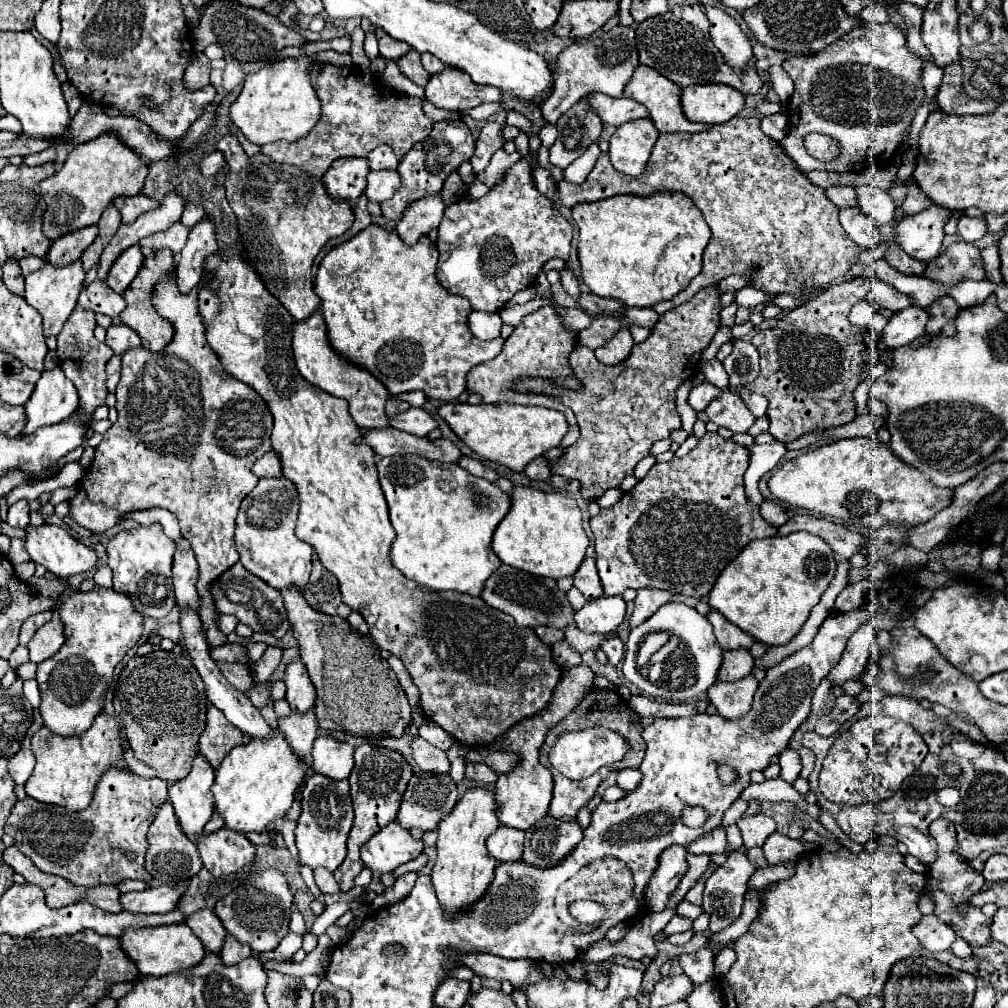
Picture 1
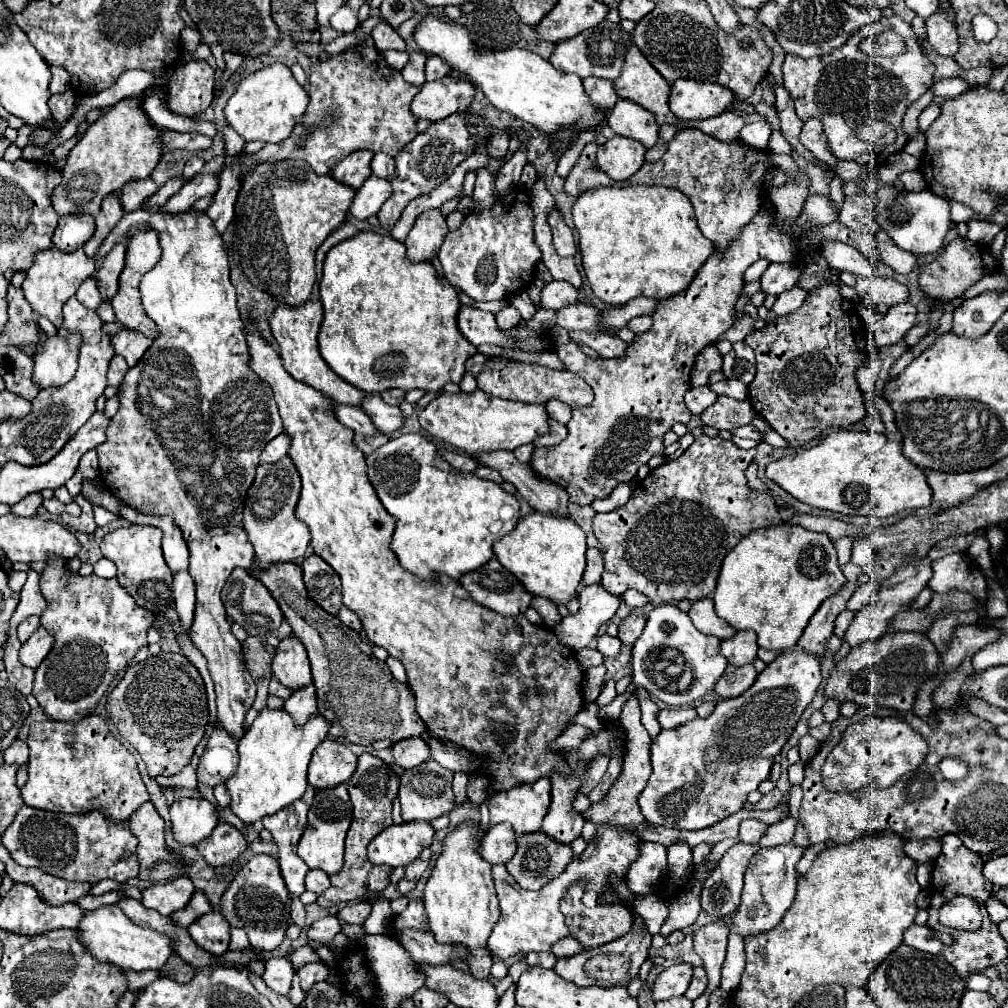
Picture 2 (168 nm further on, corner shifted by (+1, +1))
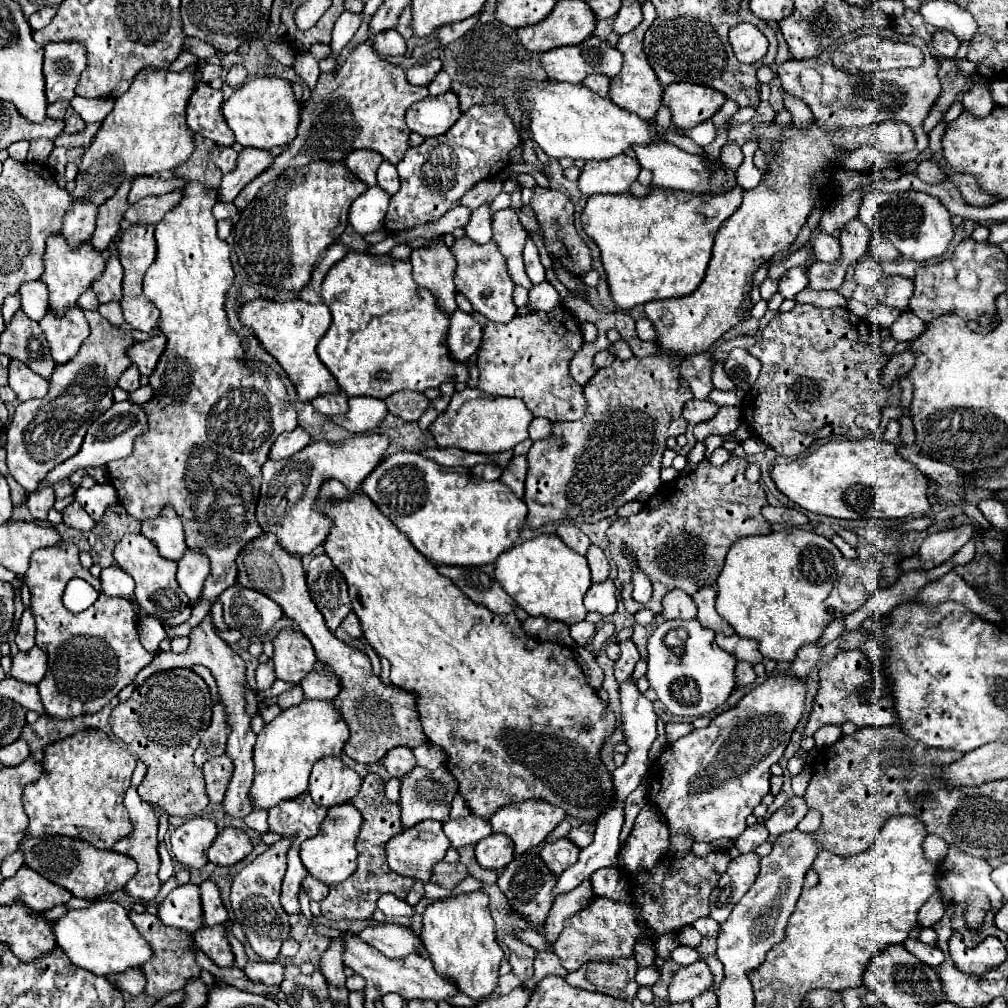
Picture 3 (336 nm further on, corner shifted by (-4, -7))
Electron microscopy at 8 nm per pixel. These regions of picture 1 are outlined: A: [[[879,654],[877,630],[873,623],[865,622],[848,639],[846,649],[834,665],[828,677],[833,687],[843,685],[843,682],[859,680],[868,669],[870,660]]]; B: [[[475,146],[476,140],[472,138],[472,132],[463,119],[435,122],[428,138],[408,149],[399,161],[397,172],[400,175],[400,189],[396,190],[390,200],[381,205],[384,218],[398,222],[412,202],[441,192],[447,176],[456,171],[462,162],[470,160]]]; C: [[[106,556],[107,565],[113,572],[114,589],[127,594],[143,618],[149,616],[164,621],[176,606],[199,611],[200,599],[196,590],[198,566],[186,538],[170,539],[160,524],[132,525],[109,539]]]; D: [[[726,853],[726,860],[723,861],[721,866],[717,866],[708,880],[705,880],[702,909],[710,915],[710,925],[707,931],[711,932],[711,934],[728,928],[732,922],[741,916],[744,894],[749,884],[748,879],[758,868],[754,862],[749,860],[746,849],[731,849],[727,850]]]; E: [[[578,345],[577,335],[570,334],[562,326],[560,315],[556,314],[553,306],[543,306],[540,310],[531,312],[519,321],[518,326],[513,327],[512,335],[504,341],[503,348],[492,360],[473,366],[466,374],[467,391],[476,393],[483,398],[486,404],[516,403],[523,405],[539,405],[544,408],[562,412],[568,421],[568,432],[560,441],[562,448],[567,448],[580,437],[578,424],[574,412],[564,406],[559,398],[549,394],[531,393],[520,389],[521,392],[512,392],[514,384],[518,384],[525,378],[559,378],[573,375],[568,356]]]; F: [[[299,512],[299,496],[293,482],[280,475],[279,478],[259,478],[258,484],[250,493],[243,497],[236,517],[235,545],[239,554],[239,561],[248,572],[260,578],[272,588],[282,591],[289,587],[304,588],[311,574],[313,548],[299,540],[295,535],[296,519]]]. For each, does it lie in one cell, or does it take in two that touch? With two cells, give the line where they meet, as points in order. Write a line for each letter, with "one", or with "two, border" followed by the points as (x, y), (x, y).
A: one
B: one
C: two, border (176, 541), (170, 570), (172, 588), (177, 605)
D: one
E: one
F: one

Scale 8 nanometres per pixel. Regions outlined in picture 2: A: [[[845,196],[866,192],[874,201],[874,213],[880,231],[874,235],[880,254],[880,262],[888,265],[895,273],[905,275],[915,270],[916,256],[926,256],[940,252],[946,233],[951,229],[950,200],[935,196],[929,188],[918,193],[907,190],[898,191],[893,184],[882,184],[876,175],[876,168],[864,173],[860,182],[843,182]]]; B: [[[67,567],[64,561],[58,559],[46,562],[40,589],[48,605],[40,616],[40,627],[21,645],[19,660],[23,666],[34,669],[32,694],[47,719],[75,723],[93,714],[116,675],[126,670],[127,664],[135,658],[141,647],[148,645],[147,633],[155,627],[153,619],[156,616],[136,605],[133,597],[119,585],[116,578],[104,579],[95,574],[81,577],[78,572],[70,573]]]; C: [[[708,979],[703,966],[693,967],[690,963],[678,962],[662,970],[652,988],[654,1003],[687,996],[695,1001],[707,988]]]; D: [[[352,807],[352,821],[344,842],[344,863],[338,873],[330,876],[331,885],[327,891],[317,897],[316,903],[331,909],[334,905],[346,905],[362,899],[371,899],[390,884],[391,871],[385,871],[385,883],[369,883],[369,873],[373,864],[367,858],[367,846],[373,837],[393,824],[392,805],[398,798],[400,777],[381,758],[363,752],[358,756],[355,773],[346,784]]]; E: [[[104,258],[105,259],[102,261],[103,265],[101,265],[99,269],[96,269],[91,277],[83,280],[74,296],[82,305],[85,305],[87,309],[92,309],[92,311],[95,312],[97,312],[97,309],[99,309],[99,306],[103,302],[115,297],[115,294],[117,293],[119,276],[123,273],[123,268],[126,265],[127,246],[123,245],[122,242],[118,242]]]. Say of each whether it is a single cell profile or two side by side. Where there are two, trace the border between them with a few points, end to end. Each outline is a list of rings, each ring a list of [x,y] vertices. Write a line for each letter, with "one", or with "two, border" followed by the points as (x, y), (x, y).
A: two, border (880, 230), (883, 230), (899, 247), (916, 255)
B: two, border (40, 626), (45, 628), (54, 640), (51, 648), (34, 670)
C: two, border (694, 967), (689, 984), (684, 991), (685, 995)
D: one
E: two, border (92, 275), (96, 280), (98, 291), (106, 299)

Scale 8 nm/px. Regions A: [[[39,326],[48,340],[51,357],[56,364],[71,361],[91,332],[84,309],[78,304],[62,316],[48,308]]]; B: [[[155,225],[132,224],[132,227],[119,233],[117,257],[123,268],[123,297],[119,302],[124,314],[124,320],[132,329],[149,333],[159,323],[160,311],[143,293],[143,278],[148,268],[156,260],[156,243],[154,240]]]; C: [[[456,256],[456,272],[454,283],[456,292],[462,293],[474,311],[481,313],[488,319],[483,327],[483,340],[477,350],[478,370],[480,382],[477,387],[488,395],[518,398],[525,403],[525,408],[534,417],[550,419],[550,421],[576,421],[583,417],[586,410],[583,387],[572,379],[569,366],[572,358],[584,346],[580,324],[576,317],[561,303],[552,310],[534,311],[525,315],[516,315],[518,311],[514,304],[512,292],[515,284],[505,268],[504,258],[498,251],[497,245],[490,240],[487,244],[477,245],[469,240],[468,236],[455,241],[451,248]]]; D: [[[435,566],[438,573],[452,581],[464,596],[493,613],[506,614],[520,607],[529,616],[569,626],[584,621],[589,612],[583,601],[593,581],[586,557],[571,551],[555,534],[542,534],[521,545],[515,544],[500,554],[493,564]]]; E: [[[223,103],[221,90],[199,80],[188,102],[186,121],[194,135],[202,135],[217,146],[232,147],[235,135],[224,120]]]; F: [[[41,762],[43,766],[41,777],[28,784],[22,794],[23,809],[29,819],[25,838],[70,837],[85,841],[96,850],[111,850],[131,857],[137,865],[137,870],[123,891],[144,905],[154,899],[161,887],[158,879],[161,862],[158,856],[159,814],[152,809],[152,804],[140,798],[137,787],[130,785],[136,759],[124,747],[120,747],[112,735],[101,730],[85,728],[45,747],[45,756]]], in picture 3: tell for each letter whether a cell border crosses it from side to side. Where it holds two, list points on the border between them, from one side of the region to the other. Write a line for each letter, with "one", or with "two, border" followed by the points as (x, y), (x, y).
A: one
B: one
C: two, border (516, 316), (506, 323), (488, 322)
D: two, border (493, 563), (493, 573), (497, 582), (517, 606)
E: one
F: two, border (131, 786), (124, 793), (122, 801), (130, 817), (132, 831), (111, 849)

